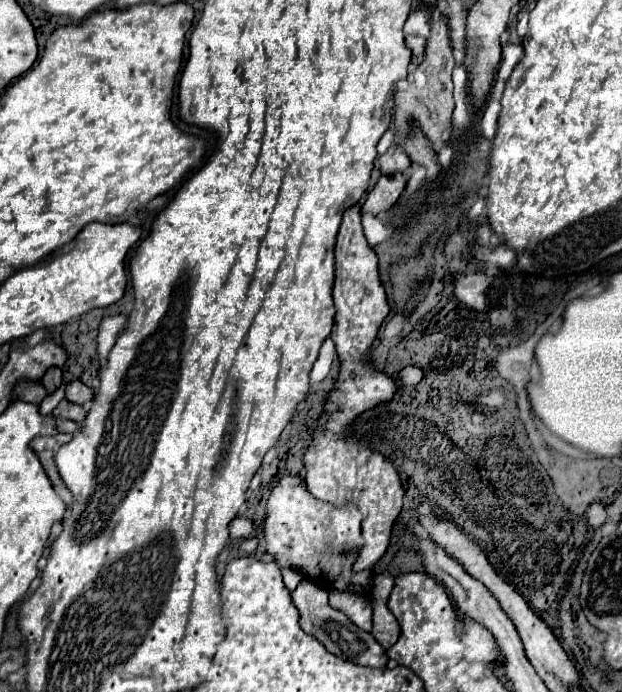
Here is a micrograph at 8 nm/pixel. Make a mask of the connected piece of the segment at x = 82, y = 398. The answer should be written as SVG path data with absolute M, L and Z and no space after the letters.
M71 381L71 383L65 387L65 391L67 391L67 399L69 399L71 403L85 405L85 403L89 403L89 401L93 399L93 391L91 391L87 385L83 385L81 381Z

